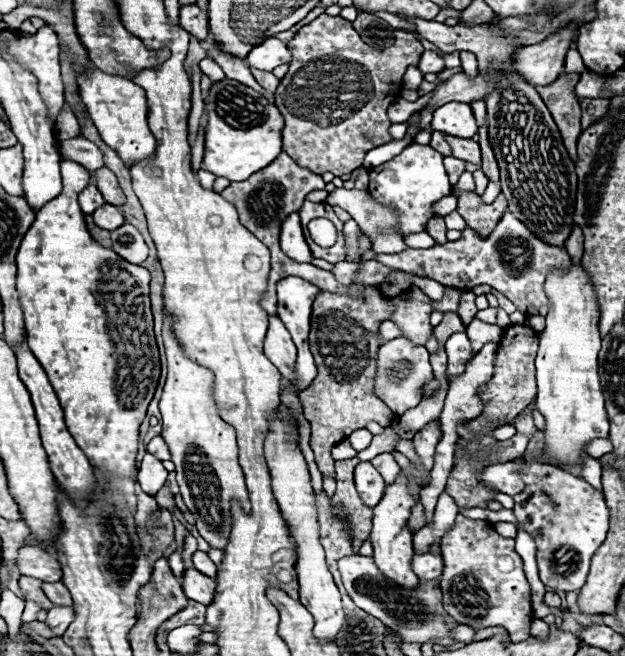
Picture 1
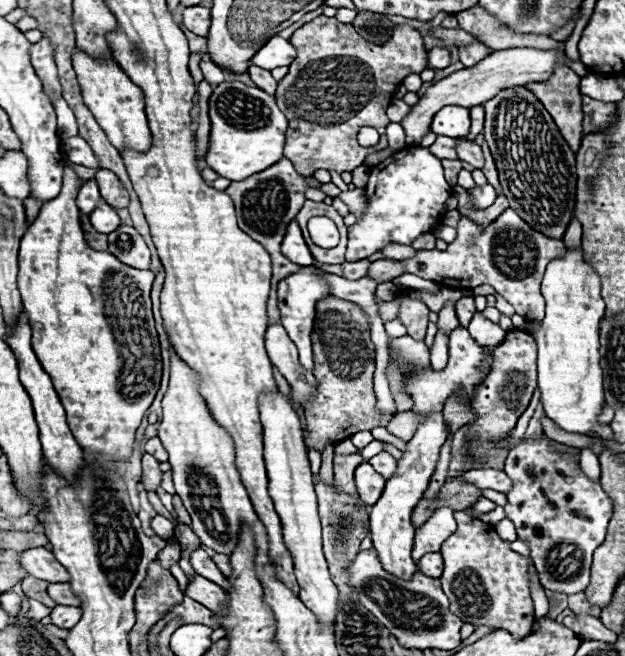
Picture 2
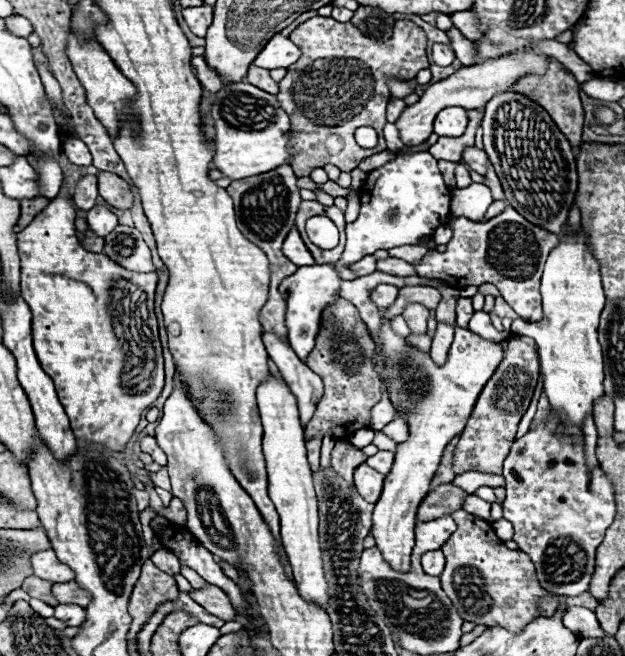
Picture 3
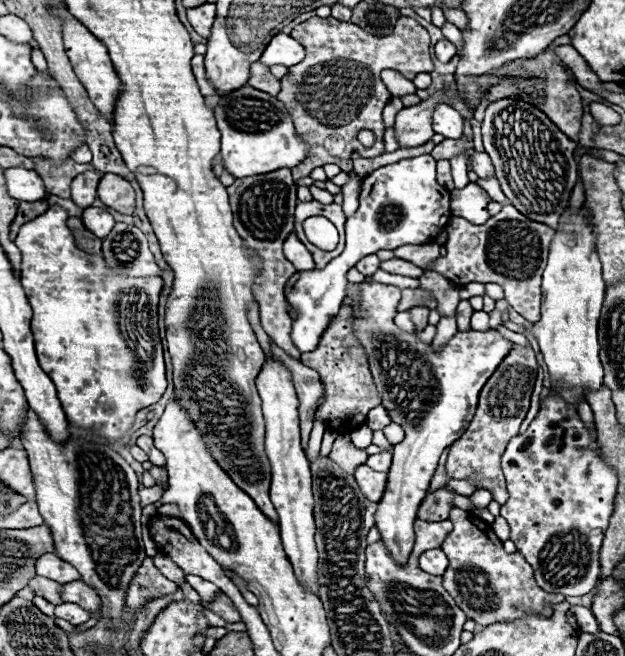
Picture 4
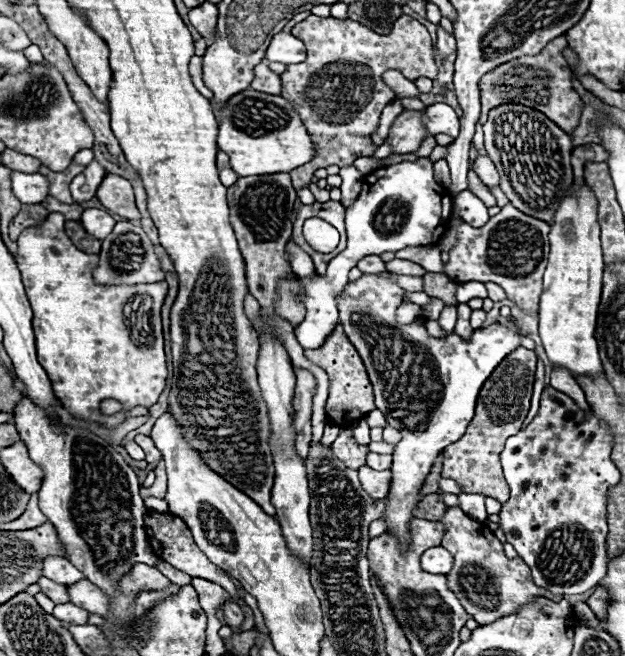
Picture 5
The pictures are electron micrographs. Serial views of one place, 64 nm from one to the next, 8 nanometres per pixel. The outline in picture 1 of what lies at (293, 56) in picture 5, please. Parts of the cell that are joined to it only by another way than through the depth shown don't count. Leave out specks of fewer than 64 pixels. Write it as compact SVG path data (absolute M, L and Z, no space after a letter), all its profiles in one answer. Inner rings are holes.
M266 38L260 46L254 46L250 54L246 56L246 64L258 70L272 72L280 64L288 64L292 60L290 50L286 48L284 42L276 38Z

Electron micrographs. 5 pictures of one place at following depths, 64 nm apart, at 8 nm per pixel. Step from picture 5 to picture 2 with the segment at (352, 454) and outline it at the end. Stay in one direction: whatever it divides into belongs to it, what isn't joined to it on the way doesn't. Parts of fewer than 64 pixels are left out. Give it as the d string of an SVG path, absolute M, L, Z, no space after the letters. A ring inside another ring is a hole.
M348 454L348 456L336 456L334 458L334 480L342 488L342 492L358 498L356 486L354 486L354 470L356 466L364 462L360 454Z

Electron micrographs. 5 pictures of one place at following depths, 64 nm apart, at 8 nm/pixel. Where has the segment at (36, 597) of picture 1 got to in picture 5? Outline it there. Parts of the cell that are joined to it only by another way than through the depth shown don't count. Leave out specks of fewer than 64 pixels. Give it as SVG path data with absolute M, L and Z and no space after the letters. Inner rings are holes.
M40 578L38 582L36 582L38 586L40 586L40 592L44 592L54 604L58 604L58 602L66 602L68 600L68 594L66 594L66 586L62 586L62 584L56 584L56 582L52 582L52 580L48 580L48 578Z

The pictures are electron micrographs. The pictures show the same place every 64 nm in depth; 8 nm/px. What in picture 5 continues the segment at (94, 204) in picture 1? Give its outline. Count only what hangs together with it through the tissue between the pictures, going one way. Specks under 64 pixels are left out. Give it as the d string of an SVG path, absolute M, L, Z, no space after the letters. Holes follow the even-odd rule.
M92 160L86 166L86 170L82 174L78 174L70 184L70 192L72 192L74 202L80 204L80 202L92 200L96 196L96 190L98 190L104 176L106 176L106 170L96 160Z

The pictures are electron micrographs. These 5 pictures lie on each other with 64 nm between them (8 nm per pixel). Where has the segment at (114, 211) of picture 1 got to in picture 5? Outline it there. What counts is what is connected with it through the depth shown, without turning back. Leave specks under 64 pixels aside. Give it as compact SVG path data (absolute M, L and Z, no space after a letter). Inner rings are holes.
M86 208L86 210L82 212L80 222L82 222L82 226L86 228L86 232L92 234L94 238L98 238L98 240L106 238L106 236L112 232L114 224L116 224L116 220L114 220L108 212L98 210L98 208Z

